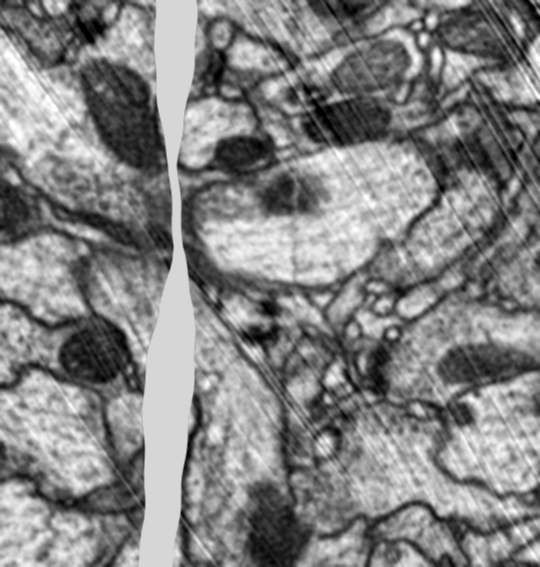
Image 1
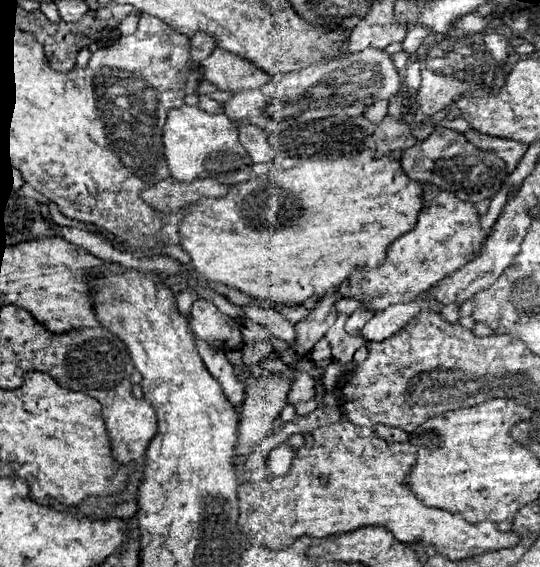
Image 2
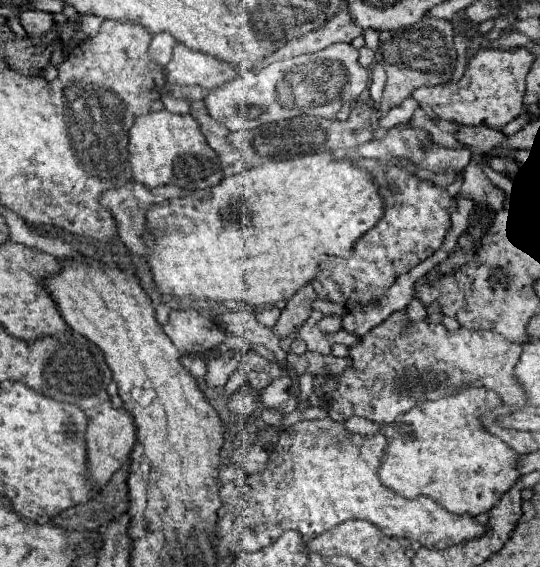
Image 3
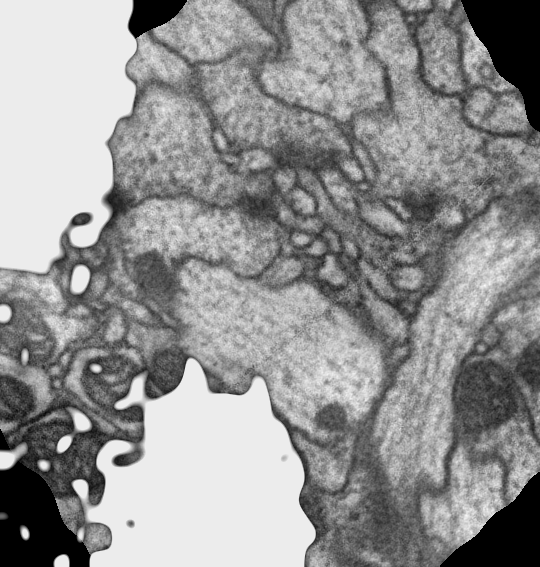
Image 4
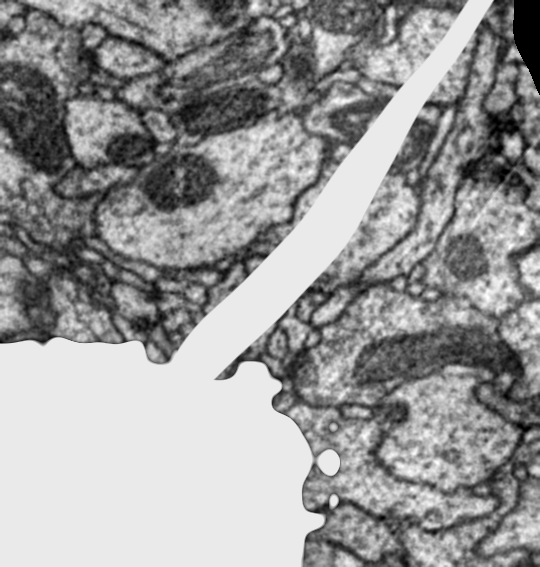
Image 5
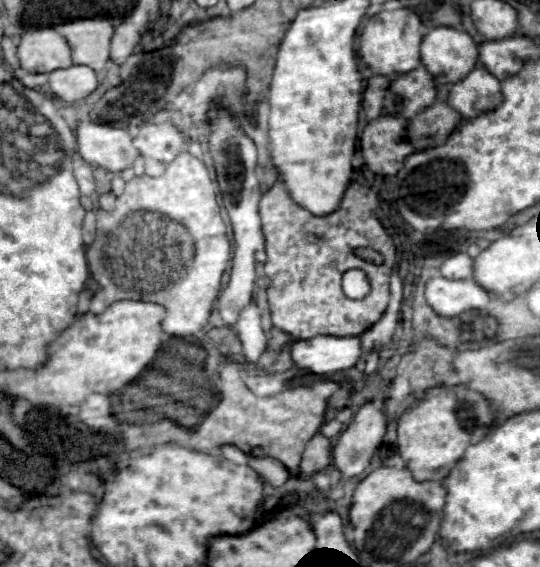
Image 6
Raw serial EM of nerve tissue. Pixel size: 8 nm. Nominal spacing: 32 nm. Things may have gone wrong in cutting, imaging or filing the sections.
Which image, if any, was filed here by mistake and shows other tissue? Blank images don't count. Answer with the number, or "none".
6

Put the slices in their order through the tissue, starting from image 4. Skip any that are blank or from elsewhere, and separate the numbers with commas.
4, 3, 1, 2, 5

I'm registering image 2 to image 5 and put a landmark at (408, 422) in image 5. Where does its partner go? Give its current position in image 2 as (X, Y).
(446, 452)

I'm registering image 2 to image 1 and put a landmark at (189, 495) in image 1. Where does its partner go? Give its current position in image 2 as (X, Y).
(147, 503)

